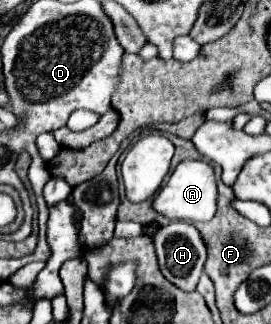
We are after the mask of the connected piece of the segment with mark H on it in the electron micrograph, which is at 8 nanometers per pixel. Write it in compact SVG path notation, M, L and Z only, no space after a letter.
M171 222L169 226L163 226L157 232L153 232L153 246L155 246L159 270L163 272L163 276L181 290L187 290L187 292L195 290L197 280L203 274L203 264L207 256L205 246L201 242L201 234L195 230L195 226L187 222Z

